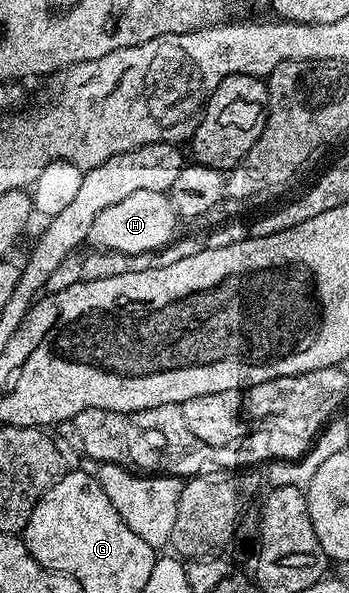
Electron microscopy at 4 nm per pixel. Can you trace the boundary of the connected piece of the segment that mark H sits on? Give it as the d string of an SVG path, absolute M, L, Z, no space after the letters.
M138 189L122 201L114 201L110 209L102 209L90 225L87 246L102 251L121 251L127 255L158 251L177 238L178 216L171 198L165 192L154 189Z

